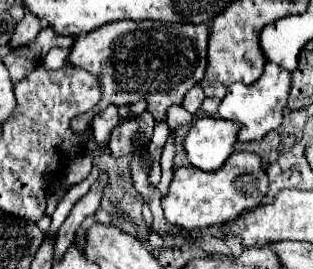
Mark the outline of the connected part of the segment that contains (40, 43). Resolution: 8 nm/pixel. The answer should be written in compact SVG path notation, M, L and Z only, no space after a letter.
M45 27L45 29L41 29L41 33L35 37L35 41L29 47L37 59L43 59L51 47L71 47L73 41L75 41L75 37L57 35L53 31L53 27Z

